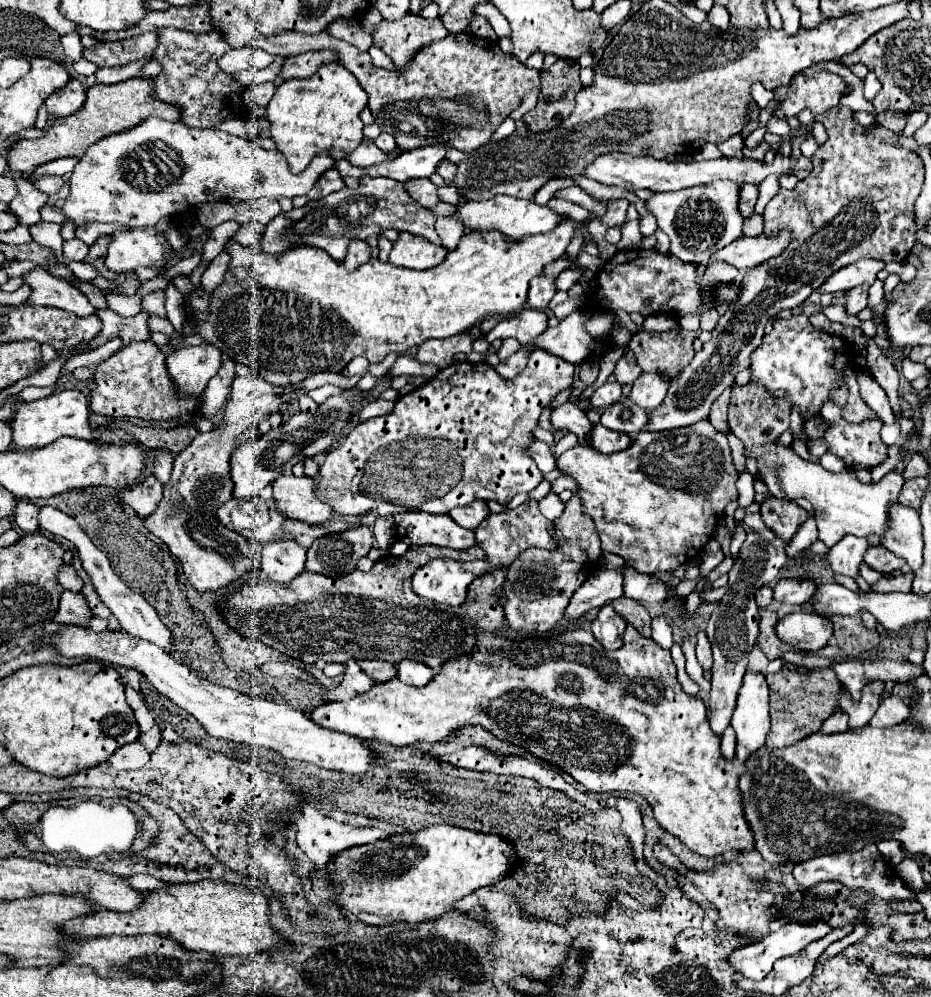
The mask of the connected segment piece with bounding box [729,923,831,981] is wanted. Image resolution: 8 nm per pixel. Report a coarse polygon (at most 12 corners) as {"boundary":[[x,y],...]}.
{"boundary":[[787,923],[729,961],[761,981],[777,959],[831,931],[829,923]]}

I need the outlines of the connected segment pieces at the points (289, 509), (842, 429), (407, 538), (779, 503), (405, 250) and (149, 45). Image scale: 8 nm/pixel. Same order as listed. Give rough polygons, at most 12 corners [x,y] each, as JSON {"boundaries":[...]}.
{"boundaries":[[[311,477],[273,481],[277,511],[305,523],[325,523],[331,507],[313,495]],[[835,403],[821,407],[831,421],[829,453],[847,467],[873,469],[887,459],[879,419],[851,425]],[[393,515],[407,545],[469,549],[475,533],[449,515]],[[771,497],[761,517],[777,537],[789,541],[809,519],[795,501]],[[399,233],[389,261],[431,269],[447,251],[419,235]],[[157,33],[101,41],[83,49],[97,67],[153,57]]]}

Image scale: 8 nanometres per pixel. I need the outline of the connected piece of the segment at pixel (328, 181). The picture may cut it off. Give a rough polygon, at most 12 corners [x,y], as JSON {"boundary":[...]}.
{"boundary":[[335,167],[327,169],[309,195],[293,199],[293,207],[343,189],[343,177]]}

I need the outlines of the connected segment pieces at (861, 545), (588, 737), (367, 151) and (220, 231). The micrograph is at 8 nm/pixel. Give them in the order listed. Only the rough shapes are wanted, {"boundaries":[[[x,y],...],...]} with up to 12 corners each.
{"boundaries":[[[845,535],[827,553],[839,575],[857,577],[867,539]],[[627,625],[477,647],[319,705],[395,747],[481,725],[703,857],[753,851],[739,775]],[[361,141],[345,159],[355,167],[371,167],[401,153],[383,153],[373,143]],[[235,221],[217,225],[199,263],[211,263],[237,233]]]}

